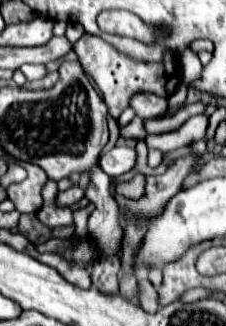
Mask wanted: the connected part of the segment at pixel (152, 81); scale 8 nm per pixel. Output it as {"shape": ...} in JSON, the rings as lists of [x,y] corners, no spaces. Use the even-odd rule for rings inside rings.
{"shape":[[[84,34],[72,48],[78,54],[78,60],[80,60],[84,72],[88,72],[88,76],[100,88],[102,98],[108,104],[108,112],[112,118],[118,118],[122,114],[122,110],[130,104],[134,94],[152,92],[152,94],[168,98],[182,80],[182,68],[180,68],[178,60],[174,60],[170,54],[164,58],[164,64],[140,64],[140,62],[128,58],[126,54],[120,54],[106,40],[92,36],[92,34]]]}

